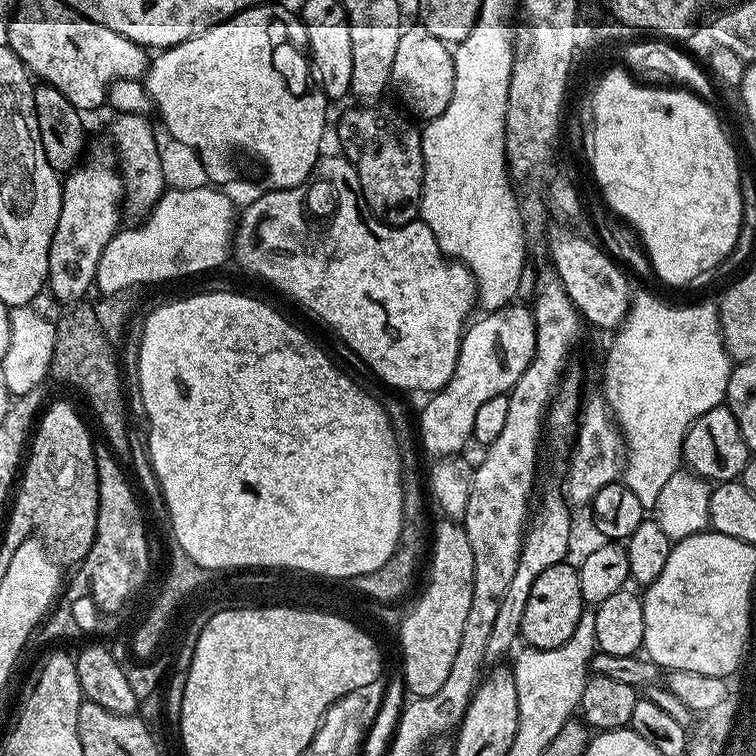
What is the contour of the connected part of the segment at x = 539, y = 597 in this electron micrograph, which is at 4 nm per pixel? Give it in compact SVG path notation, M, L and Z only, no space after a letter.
M571 563L555 564L543 574L538 574L534 587L530 590L530 599L526 602L526 614L522 614L523 643L529 648L554 650L565 644L580 625L580 615L586 604L580 597L580 578Z

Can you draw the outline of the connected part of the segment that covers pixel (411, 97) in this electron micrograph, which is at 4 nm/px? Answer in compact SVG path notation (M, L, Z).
M405 29L398 42L391 70L391 83L407 106L422 120L438 117L449 106L454 92L453 51L443 40L423 29Z

